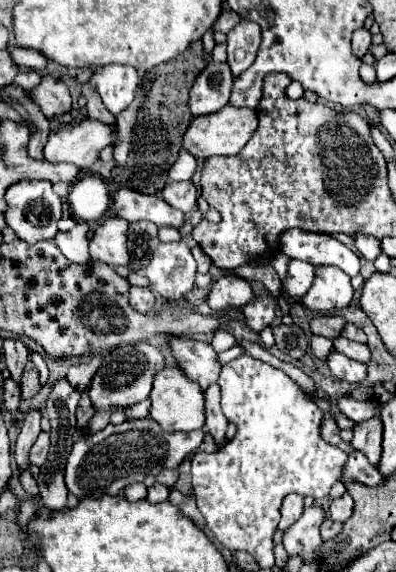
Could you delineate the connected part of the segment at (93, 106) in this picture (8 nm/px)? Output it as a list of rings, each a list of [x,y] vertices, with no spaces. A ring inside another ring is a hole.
[[[89,82],[83,84],[83,96],[87,98],[87,114],[93,120],[99,120],[103,124],[115,124],[115,116],[111,112],[107,112],[107,108],[101,102],[101,96],[95,92],[95,88],[91,88]]]

